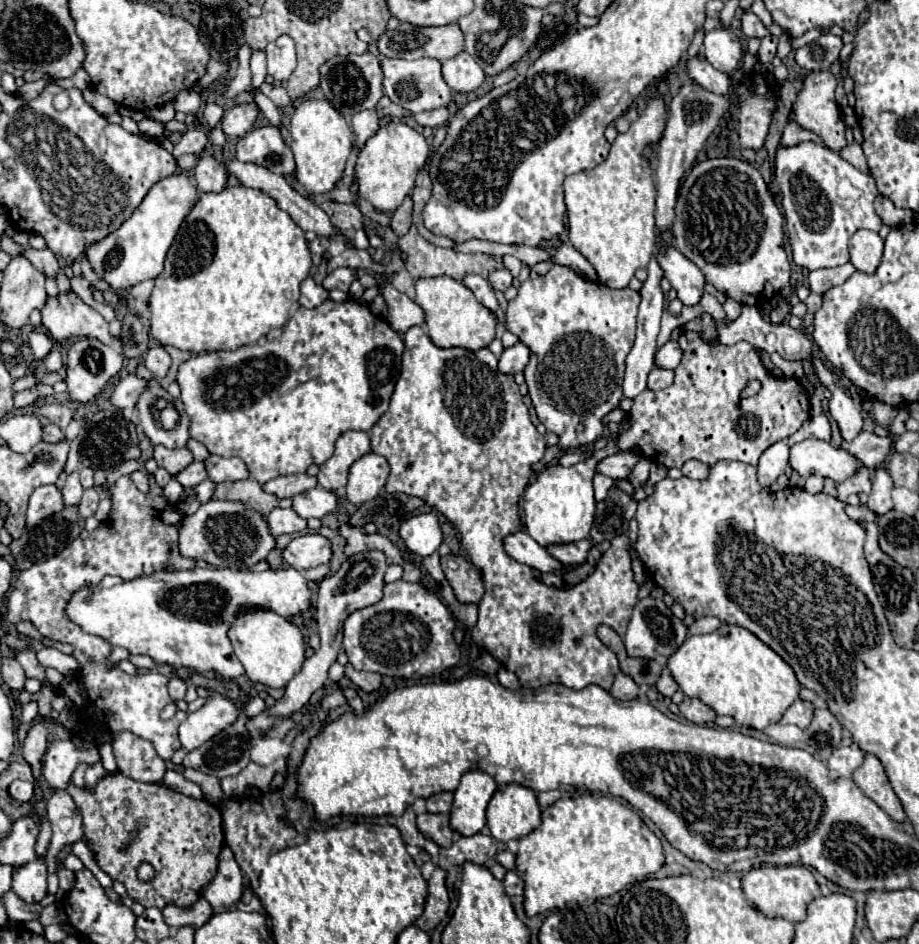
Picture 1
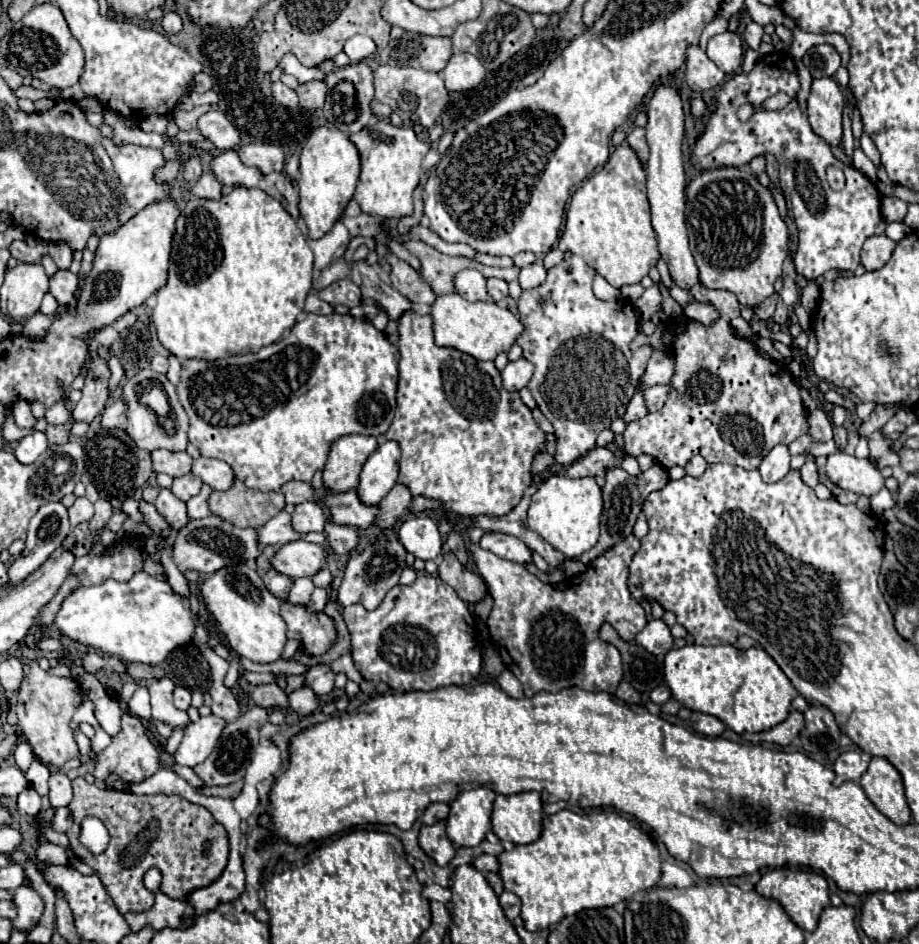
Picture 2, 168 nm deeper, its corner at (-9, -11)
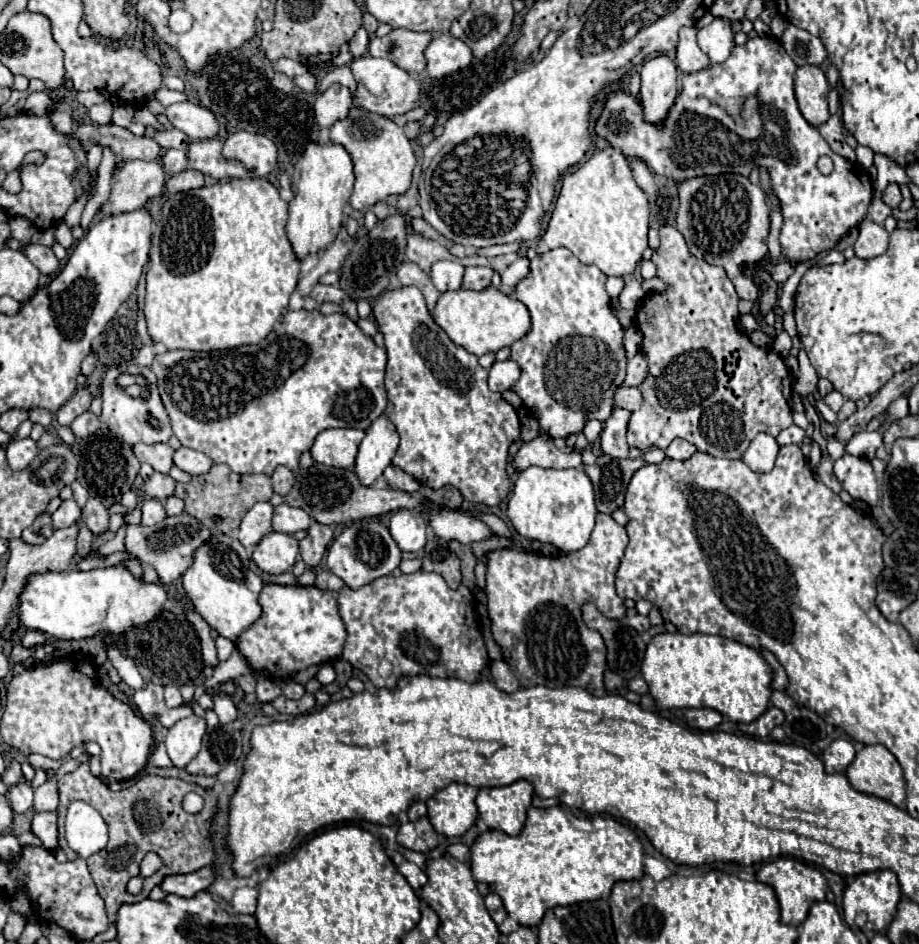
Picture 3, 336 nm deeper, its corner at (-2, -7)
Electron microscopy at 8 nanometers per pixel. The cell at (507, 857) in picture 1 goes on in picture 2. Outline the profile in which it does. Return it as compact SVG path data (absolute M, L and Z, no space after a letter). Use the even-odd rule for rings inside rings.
M482 854L480 858L474 860L474 866L476 866L480 872L498 872L498 870L500 870L500 860L498 860L496 856Z

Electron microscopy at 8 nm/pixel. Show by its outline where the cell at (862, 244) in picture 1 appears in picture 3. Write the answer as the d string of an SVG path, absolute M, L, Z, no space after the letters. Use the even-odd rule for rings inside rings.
M863 220L859 226L859 236L855 240L855 254L859 258L875 258L887 250L889 234L881 224Z

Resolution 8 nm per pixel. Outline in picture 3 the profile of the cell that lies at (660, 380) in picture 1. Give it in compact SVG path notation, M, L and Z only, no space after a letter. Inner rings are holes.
M617 388L615 396L613 396L613 408L625 408L629 412L637 410L641 406L643 398L639 388Z

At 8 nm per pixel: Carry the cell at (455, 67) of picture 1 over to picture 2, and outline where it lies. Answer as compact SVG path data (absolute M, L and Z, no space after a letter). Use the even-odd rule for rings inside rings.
M462 52L462 54L454 54L450 58L450 62L442 74L444 74L446 88L450 92L468 92L484 80L486 70L476 56Z

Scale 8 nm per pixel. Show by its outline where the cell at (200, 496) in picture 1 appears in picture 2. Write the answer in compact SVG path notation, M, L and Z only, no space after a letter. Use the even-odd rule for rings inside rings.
M204 484L202 492L186 502L190 518L204 518L210 514L210 508L208 508L208 496L210 494L212 494L212 488L208 488L208 484Z

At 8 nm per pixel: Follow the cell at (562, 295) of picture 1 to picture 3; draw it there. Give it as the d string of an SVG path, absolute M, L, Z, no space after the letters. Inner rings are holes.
M555 248L531 260L529 274L515 286L515 296L531 312L531 332L511 346L511 358L519 364L521 376L513 392L535 414L539 434L567 438L579 434L587 420L607 420L613 412L613 394L625 380L627 356L623 350L623 328L611 312L611 298L605 290L605 274L597 266L581 264L571 250Z

